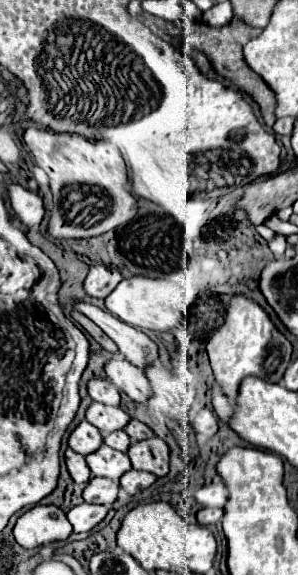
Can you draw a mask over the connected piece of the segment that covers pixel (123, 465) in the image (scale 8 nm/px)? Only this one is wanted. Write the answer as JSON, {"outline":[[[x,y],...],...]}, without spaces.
{"outline":[[[102,443],[94,453],[86,455],[86,463],[88,463],[92,475],[108,477],[112,481],[118,481],[132,467],[126,453],[116,451],[112,447],[108,447],[106,443]]]}

